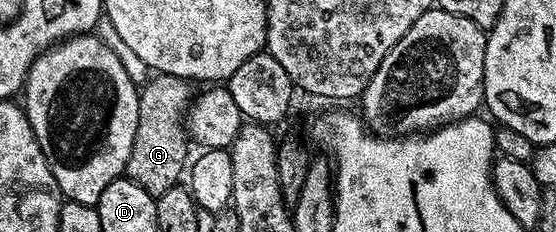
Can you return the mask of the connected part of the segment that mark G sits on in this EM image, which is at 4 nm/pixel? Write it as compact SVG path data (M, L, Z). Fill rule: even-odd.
M155 74L141 84L138 93L138 120L136 141L132 141L132 153L128 157L125 178L131 179L140 189L152 196L168 193L168 189L179 186L188 167L186 143L188 135L184 112L192 102L191 84L175 75Z

